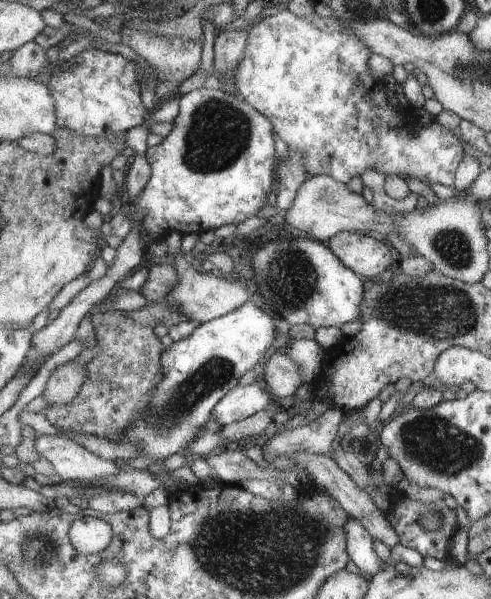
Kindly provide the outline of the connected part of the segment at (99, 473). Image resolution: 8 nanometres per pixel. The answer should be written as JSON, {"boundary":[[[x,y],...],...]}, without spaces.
{"boundary":[[[44,434],[35,439],[35,447],[39,456],[48,459],[64,480],[111,481],[121,473],[115,460],[93,455],[83,445],[67,437]]]}

